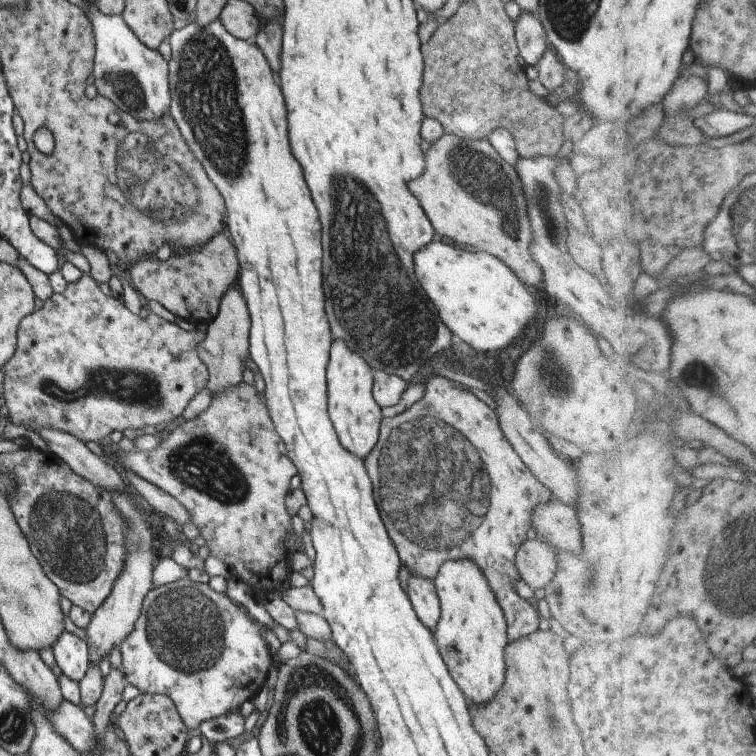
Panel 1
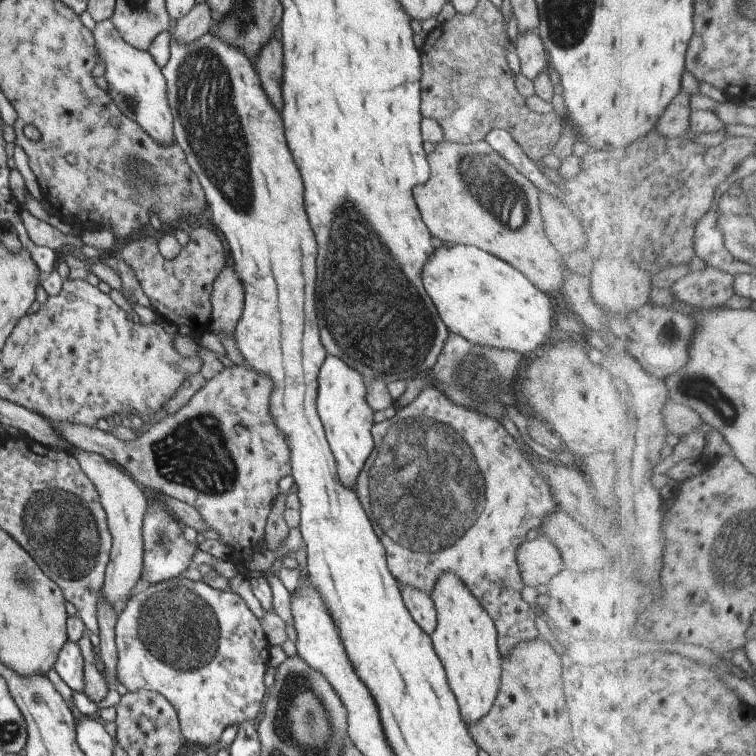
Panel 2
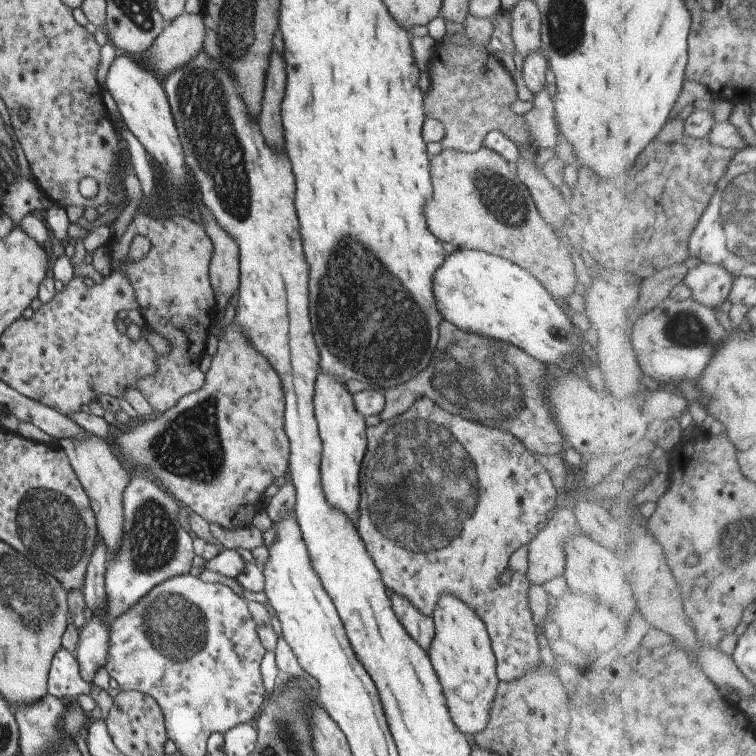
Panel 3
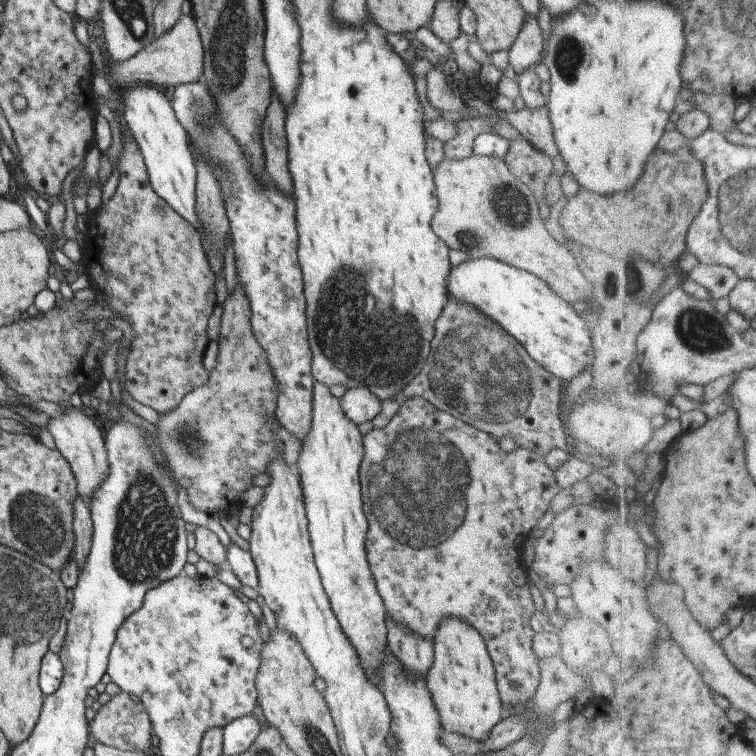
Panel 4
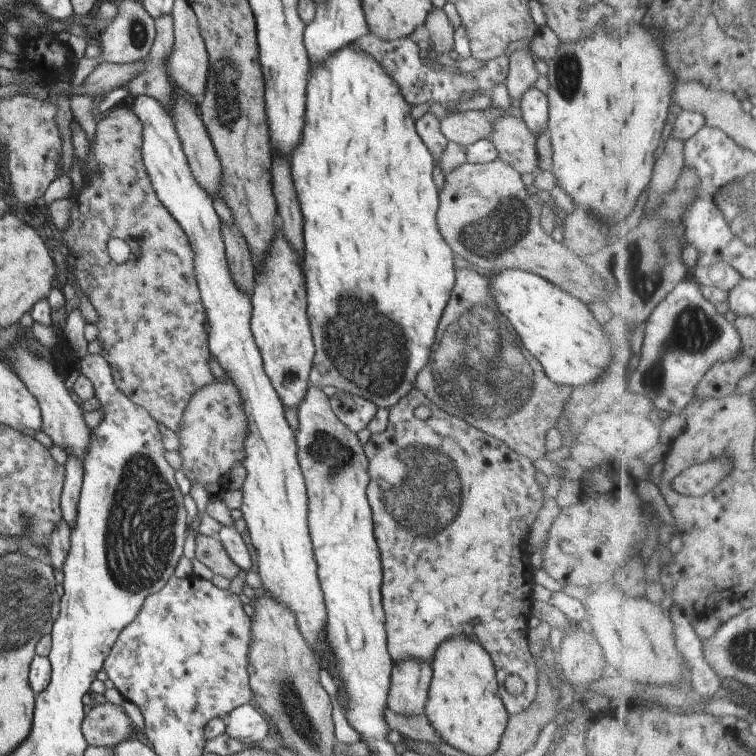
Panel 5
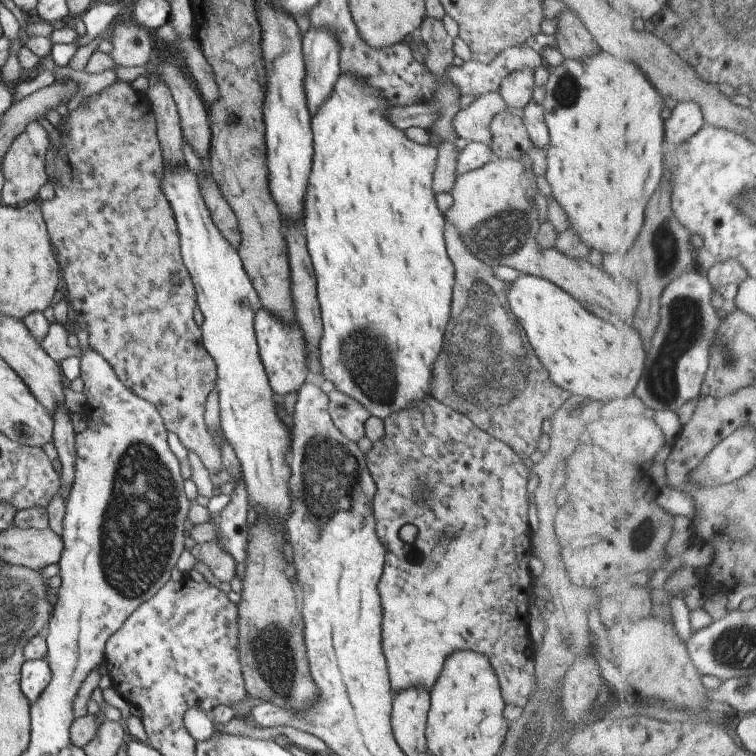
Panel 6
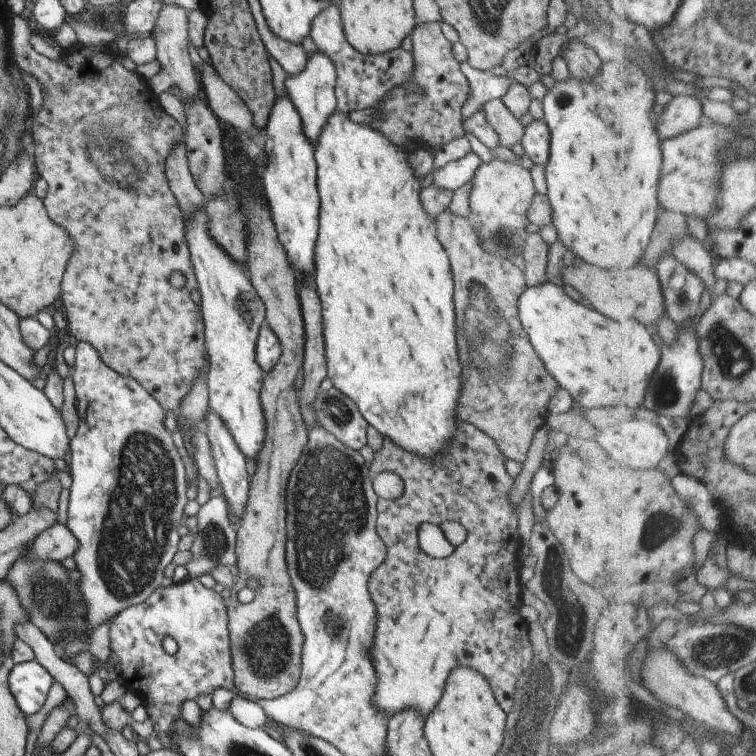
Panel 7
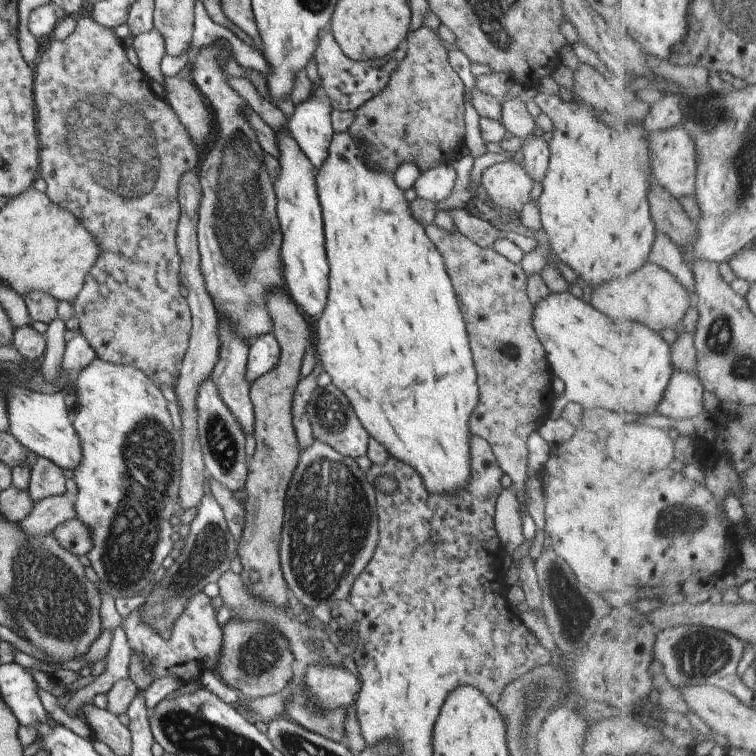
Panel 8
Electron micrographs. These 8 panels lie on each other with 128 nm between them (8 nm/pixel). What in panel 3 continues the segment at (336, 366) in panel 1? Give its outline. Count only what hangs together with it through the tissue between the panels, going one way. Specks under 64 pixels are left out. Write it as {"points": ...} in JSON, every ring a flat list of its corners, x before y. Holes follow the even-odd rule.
{"points":[[318,372,312,392,312,408,321,440,319,484,327,504,343,512,353,524,357,522,360,488,358,474,366,451,365,418,353,406,353,394,345,389,345,381]]}

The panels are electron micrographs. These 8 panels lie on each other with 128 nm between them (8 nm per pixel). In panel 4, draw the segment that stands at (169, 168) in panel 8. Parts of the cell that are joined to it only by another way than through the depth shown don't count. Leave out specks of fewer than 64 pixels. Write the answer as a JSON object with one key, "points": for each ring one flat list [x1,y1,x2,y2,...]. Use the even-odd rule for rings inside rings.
{"points":[[121,126,120,140,122,147,121,153,117,156,118,164,117,166,117,186,115,186,115,192,113,196,105,202,105,204,100,204,97,213,91,214,85,222,85,234,84,234,84,248,82,249,82,254,80,260,85,266,86,276,90,279,90,284,92,289,98,289,105,294,105,302,107,302,107,307,111,308,115,314,119,314,135,332,131,344,128,344,127,356,125,356,125,390,127,394,135,400,135,402,140,402,149,408,153,408,155,412,159,415,173,410,183,396,188,392,191,392,194,388,205,384,207,380,208,371,203,367,201,360,203,358,204,350,207,346,208,339,207,334,205,334,205,327,207,324,207,319,211,316,213,312,213,307,216,306,215,290,213,290,213,282,215,282,214,274,209,268,209,263,207,262,207,257,204,253,204,248,202,247,201,237,198,232,189,224,185,222,179,214,162,199,153,192,151,185,149,184,149,179,147,172,145,170,145,165,143,164,141,153,133,140,133,137,129,132,126,131,124,126]]}

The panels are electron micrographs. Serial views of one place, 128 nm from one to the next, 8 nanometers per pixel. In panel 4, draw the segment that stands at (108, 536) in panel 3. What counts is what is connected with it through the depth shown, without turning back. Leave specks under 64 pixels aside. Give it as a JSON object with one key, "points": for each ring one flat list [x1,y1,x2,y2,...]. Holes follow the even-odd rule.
{"points":[[69,404,63,407,59,406,59,408,60,414,49,417,47,424,45,424,45,430,51,434,55,449,71,469,76,482,76,493,83,502,88,503,91,492,103,482,103,478,107,476,107,470,109,470,105,442,103,442,103,436,97,426,87,417,85,410,76,409]]}

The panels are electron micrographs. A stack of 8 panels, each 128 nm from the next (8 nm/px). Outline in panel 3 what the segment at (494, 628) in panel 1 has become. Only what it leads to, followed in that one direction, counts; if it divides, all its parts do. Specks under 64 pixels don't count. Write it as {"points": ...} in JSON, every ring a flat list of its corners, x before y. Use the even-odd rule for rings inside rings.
{"points":[[441,594,437,598,431,620,435,626,427,656,441,684,451,722,461,734,471,739,487,726,489,708,498,683,495,658,487,630,481,618,461,600,457,602,457,598,453,598,451,594]]}

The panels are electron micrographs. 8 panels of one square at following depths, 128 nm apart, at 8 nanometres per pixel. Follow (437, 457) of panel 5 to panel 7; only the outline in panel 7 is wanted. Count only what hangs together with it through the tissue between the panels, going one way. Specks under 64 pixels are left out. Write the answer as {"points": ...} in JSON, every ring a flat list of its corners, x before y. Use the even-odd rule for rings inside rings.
{"points":[[458,420,455,422,455,434,453,434,453,440,442,449,442,455,437,454,435,458,423,458,423,456,417,456,417,454,407,454,407,450,401,450,399,446,395,446,393,442,389,442,387,438,383,438,381,448,374,451,373,460,369,463,369,471,372,475,378,472,390,472,399,476,399,480,403,483,403,492,399,498,395,500,383,500,377,499,376,502,376,523,375,532,377,536,383,541,385,546,385,560,373,569,373,572,369,574,369,580,367,580,367,592,371,596,371,602,375,606,375,632,373,632,373,640,371,640,371,646,369,646,369,658,371,658,371,664,375,668,375,690,373,690,373,696,371,696,371,702,373,706,383,712,388,718,395,712,401,712,403,708,413,708,417,714,421,714,425,719,427,714,435,708,437,700,441,696,441,690,449,676,449,672,457,666,465,666,465,668,471,668,475,672,479,672,491,692,497,704,501,707,501,710,505,714,509,714,513,710,513,697,515,696,514,688,517,678,523,671,531,664,531,658,533,656,533,650,531,650,531,643,528,639,527,623,521,618,521,612,518,612,521,607,521,581,518,579,518,569,522,567,521,563,518,563,518,552,521,545,521,539,517,532,517,508,513,508,509,504,509,492,511,492,511,486,513,486,513,477,509,476,505,470,506,461,505,456,499,452,495,442,491,440,486,434,479,432,472,424],[445,520,452,520,458,522,465,528,465,540,459,544,459,546,453,547,453,552,447,556,447,558,441,558,441,560,435,560,435,558,429,558,418,545,418,528,420,524,427,523,432,525,441,524]]}

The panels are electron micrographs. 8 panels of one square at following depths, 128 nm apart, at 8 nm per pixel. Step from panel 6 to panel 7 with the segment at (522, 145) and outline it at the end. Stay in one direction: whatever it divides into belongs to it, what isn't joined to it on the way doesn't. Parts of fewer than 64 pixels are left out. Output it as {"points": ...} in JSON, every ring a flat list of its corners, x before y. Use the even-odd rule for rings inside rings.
{"points":[[499,99,485,102,481,108,489,126,497,133,499,145,503,148,511,148,520,143,524,133,524,127,519,120,507,110,507,107]]}

